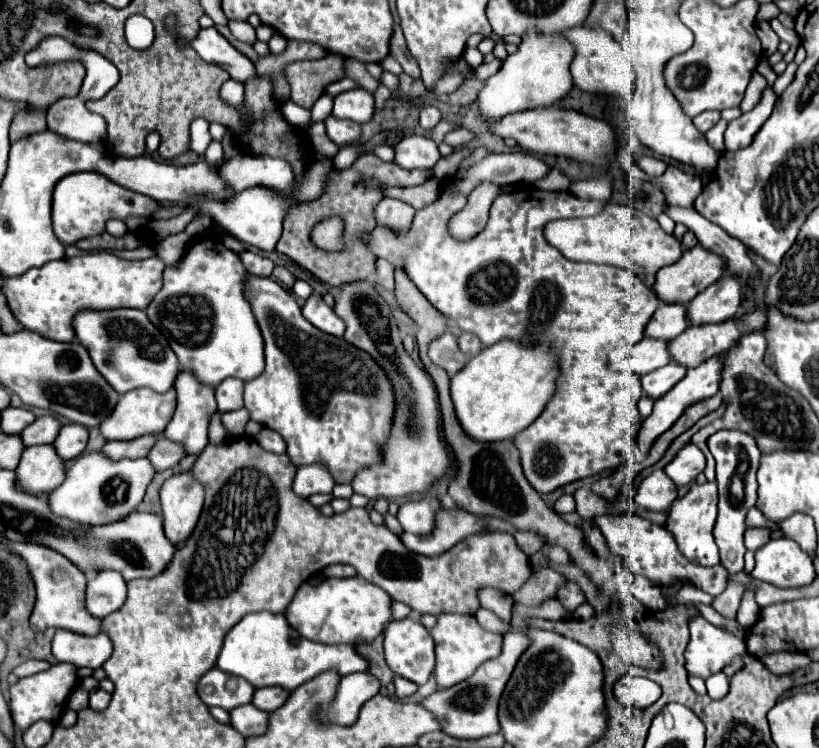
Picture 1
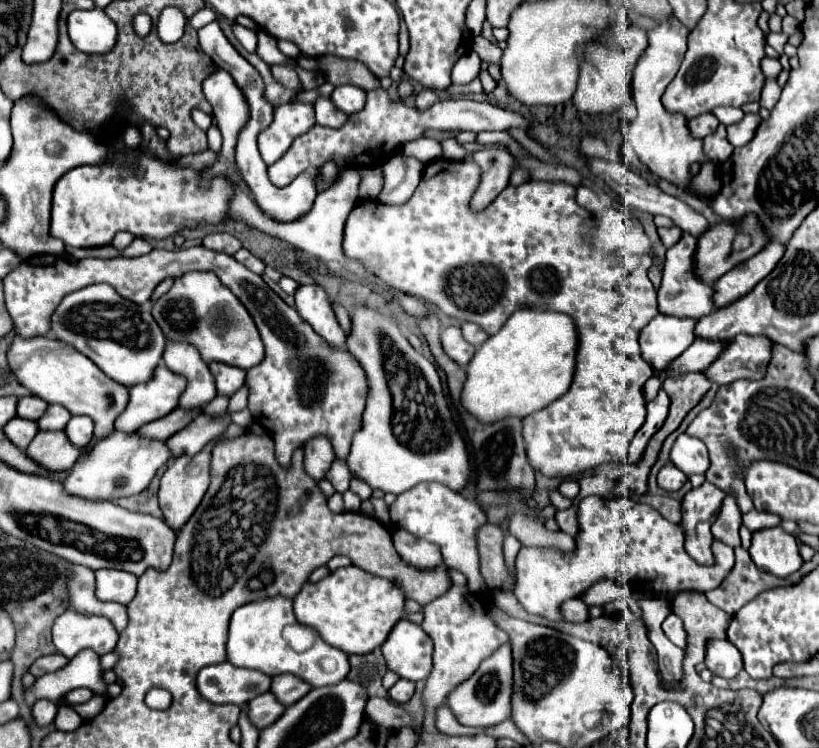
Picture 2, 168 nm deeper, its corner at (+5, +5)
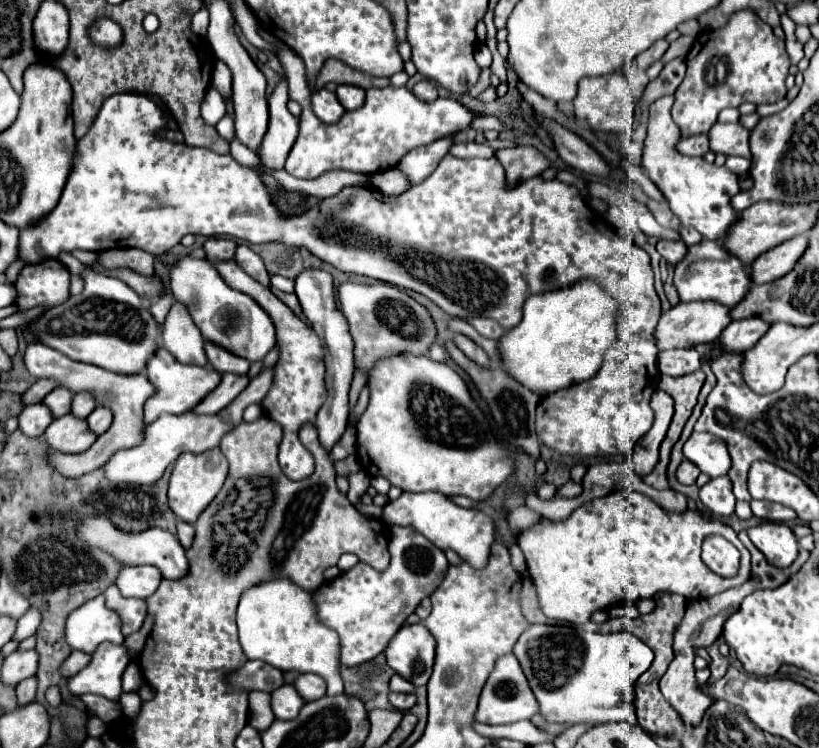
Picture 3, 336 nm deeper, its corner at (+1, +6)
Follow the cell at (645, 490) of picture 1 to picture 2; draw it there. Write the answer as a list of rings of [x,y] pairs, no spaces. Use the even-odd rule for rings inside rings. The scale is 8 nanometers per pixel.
[[[667,463],[661,473],[657,475],[657,483],[659,487],[663,487],[665,491],[679,491],[683,487],[683,483],[687,481],[687,475],[683,471],[679,471],[673,463]]]

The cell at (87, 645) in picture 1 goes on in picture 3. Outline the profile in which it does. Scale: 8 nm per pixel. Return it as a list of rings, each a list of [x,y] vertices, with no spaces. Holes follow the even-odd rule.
[[[101,594],[67,616],[65,638],[71,650],[81,650],[87,654],[95,652],[101,642],[121,644],[125,640],[121,634],[119,616],[105,606]]]

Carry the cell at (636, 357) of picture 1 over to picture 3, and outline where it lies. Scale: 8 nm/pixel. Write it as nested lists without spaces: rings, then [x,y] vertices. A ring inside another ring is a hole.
[[[689,302],[675,304],[671,310],[663,312],[655,326],[655,340],[659,350],[677,350],[677,348],[697,348],[699,344],[709,344],[715,340],[721,330],[731,322],[729,308],[717,302]]]

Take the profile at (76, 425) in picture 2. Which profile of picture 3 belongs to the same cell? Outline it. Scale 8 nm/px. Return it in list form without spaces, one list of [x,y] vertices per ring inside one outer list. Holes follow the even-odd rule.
[[[95,408],[87,418],[87,424],[89,424],[89,430],[95,434],[95,436],[99,436],[99,434],[103,434],[109,426],[111,426],[111,412],[107,410],[107,408]]]

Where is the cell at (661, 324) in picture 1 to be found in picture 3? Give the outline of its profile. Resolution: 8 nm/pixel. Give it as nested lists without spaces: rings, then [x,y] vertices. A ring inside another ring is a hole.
[[[701,240],[687,248],[685,258],[679,266],[673,266],[673,284],[677,288],[681,302],[705,302],[715,300],[723,302],[723,306],[735,306],[751,286],[749,268],[743,266],[735,256],[729,256],[719,242]]]

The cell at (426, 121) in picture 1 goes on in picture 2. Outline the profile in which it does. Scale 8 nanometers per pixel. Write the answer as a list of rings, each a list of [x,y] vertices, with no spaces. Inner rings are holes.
[[[423,89],[421,93],[415,93],[415,105],[419,111],[425,111],[427,107],[431,107],[437,101],[437,95],[431,89]]]

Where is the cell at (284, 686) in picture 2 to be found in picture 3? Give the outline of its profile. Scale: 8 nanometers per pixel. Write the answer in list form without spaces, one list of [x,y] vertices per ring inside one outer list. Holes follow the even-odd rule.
[[[299,674],[293,680],[295,690],[299,690],[299,696],[303,696],[305,702],[317,700],[325,694],[325,680],[317,674]]]

